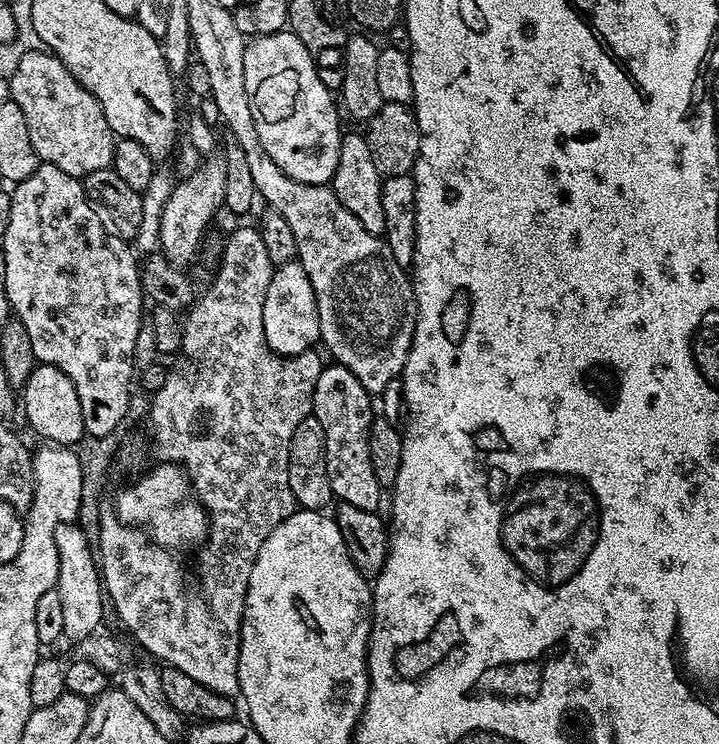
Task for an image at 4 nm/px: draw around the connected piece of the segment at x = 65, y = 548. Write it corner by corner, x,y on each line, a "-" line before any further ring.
79,523
60,524
56,527
54,542
58,542
58,578
56,593
62,598
63,639
81,642
89,636
95,636
104,624
103,604
106,593
102,583
102,572
98,567
97,557
92,556

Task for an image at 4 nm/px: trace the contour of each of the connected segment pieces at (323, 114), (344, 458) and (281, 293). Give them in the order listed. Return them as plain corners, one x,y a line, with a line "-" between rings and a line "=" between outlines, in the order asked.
290,30
269,36
257,36
247,41
244,50
244,69
246,94
250,98
250,114
254,114
254,127
258,130
258,138
262,138
262,146
266,146
266,154
270,154
272,161
287,176
302,182
305,186
327,185
338,166
338,150
342,135
341,113
338,111
333,93
329,92
326,86
322,86
322,78
318,78
316,64
306,46
=
335,362
325,363
314,387
311,415
316,416
322,425
326,474
333,497
341,504
377,511
381,507
382,489
378,478
374,478
374,466
370,466
370,426
374,419
374,400
366,386
362,386
362,382
358,382
358,378
354,378
346,366
=
299,259
289,264
281,264
273,271
272,281
266,291
265,308
262,318
265,320
266,342
279,356
302,354
311,349
314,342
320,340
320,302
318,291
312,285
306,269

